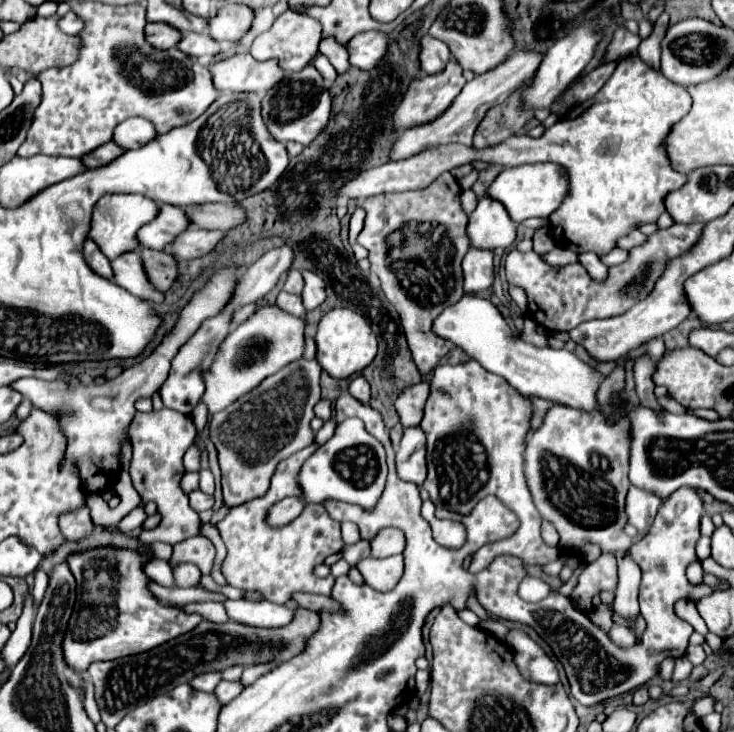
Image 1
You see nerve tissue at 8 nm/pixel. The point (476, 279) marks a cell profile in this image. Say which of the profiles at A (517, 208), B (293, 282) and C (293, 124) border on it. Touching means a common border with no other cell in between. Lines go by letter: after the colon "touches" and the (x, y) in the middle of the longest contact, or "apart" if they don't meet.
A: apart
B: apart
C: apart

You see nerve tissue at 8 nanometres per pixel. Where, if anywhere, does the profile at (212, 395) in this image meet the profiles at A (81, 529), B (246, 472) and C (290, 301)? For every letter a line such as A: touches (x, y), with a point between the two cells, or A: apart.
A: apart
B: touches (256, 385)
C: touches (287, 312)

